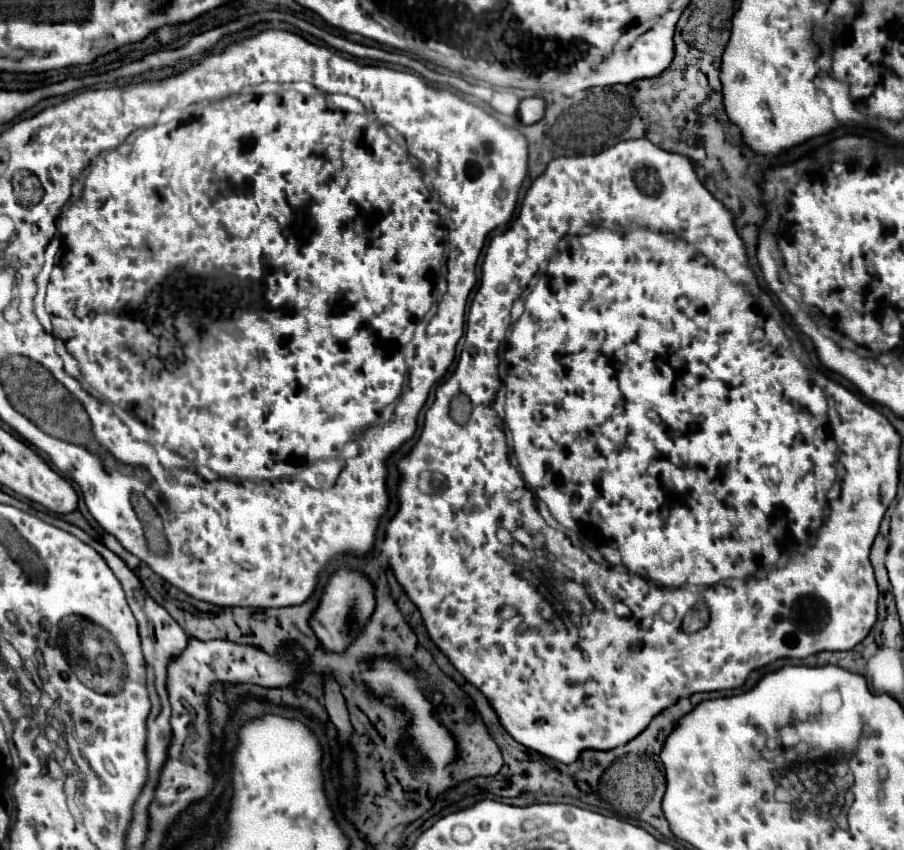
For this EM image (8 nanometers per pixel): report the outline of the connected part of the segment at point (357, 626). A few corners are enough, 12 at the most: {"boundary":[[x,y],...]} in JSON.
{"boundary":[[360,573],[330,577],[310,619],[324,649],[344,651],[374,611]]}

